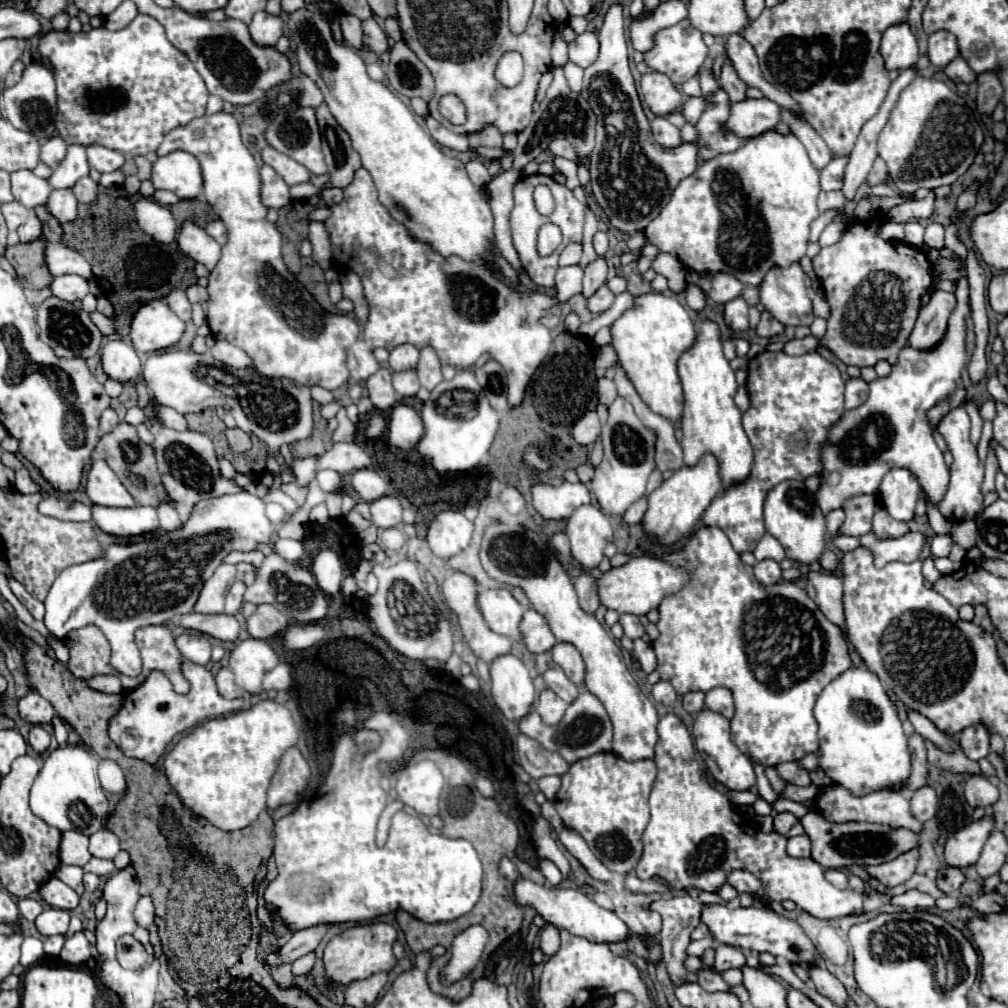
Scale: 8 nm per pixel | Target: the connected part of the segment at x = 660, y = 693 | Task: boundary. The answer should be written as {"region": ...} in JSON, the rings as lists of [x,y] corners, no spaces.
{"region":[[[665,680],[657,682],[657,684],[653,686],[653,692],[651,692],[651,694],[653,694],[655,702],[661,702],[661,704],[665,704],[665,706],[673,704],[675,698],[677,698],[677,692],[673,690],[671,682],[665,682]]]}

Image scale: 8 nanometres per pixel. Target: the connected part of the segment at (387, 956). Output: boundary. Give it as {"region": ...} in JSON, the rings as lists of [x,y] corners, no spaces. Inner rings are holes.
{"region":[[[373,922],[367,926],[351,926],[345,932],[341,932],[339,936],[335,936],[327,944],[325,956],[323,956],[325,974],[331,982],[331,986],[347,988],[351,982],[369,978],[371,974],[391,972],[393,966],[397,964],[397,958],[393,956],[395,940],[397,940],[397,930],[391,924],[383,924],[383,922]]]}

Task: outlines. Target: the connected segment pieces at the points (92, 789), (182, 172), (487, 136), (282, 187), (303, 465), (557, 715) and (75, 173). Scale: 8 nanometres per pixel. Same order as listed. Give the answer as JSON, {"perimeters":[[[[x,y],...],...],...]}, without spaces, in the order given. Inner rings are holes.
{"perimeters":[[[[65,746],[51,752],[45,758],[45,766],[39,772],[31,790],[31,812],[61,832],[75,830],[91,836],[101,830],[107,824],[109,804],[105,790],[99,784],[97,766],[99,758],[87,748]]],[[[183,150],[157,158],[153,164],[151,182],[155,188],[171,190],[179,198],[187,200],[197,198],[203,192],[203,176],[199,160]]],[[[485,124],[479,132],[473,132],[467,136],[471,148],[487,146],[487,148],[500,148],[503,144],[503,135],[493,124]]],[[[271,166],[261,168],[261,200],[267,208],[277,208],[277,210],[291,202],[289,186]]],[[[303,458],[303,460],[295,460],[293,464],[293,474],[295,474],[295,482],[297,486],[305,488],[309,486],[309,482],[315,478],[315,464],[317,460],[315,458]]],[[[543,690],[541,696],[539,696],[539,702],[535,706],[535,710],[539,712],[543,724],[547,726],[555,726],[561,722],[565,710],[567,710],[567,704],[551,690]]],[[[71,144],[67,148],[67,156],[59,164],[59,168],[49,178],[49,184],[53,188],[73,188],[75,182],[83,176],[89,176],[89,164],[85,156],[85,146]]]]}

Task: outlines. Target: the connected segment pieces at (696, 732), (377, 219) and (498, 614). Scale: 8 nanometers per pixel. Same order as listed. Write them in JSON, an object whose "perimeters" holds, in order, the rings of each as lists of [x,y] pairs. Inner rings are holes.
{"perimeters":[[[[707,708],[703,712],[699,712],[695,718],[695,724],[693,724],[693,738],[695,738],[697,752],[701,754],[709,774],[715,780],[723,782],[731,790],[749,790],[751,786],[755,786],[753,762],[747,756],[743,756],[739,752],[739,748],[735,748],[735,744],[731,742],[729,720],[725,716],[719,716],[717,712],[711,712]]],[[[359,168],[355,172],[353,182],[343,190],[343,202],[331,206],[331,216],[325,220],[325,224],[331,234],[333,262],[341,268],[357,272],[363,282],[365,298],[369,302],[369,320],[363,326],[363,338],[369,348],[381,346],[391,350],[403,342],[415,344],[417,348],[431,344],[437,350],[441,364],[451,364],[457,368],[469,368],[477,362],[477,358],[483,352],[489,352],[491,358],[503,364],[503,368],[507,370],[509,406],[511,408],[521,406],[525,398],[525,388],[551,346],[551,334],[539,322],[539,318],[547,314],[551,306],[569,300],[573,294],[581,294],[583,270],[579,266],[559,268],[555,276],[557,286],[553,294],[541,294],[541,292],[523,294],[513,290],[499,278],[491,276],[487,268],[479,268],[479,264],[467,264],[465,260],[455,256],[449,260],[443,260],[437,252],[431,252],[427,244],[419,244],[417,240],[411,240],[403,224],[395,224],[395,220],[391,220],[389,212],[377,200],[377,190],[365,168]],[[377,262],[385,262],[389,266],[389,274],[385,274],[385,270],[381,270]]],[[[507,588],[481,592],[479,608],[483,612],[483,618],[487,620],[487,626],[493,632],[505,634],[505,636],[521,642],[523,636],[519,630],[519,622],[523,618],[523,606],[511,596],[511,592]]]]}

